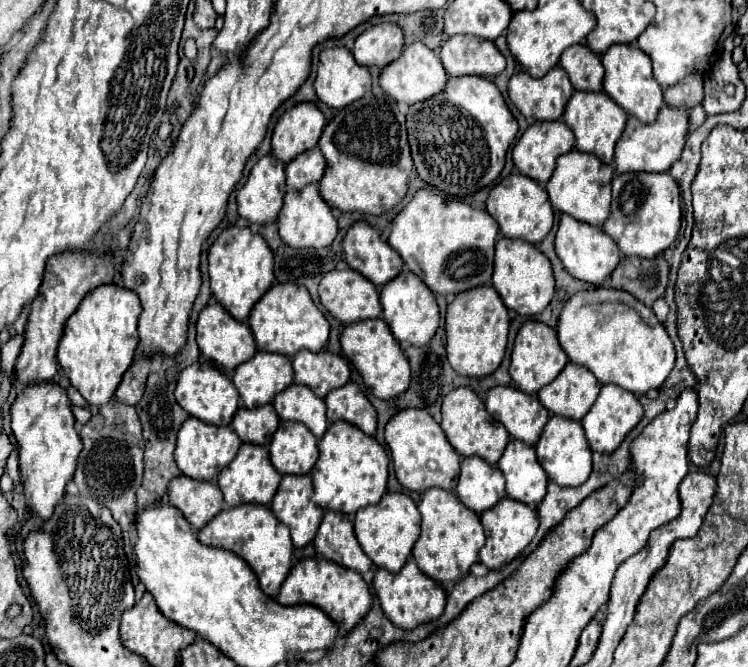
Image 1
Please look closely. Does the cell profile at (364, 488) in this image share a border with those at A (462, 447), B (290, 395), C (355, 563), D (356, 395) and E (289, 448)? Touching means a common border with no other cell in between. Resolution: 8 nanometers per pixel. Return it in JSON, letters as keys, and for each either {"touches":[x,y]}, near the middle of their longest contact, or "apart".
{"A":"apart","B":{"touches":[325,432]},"C":{"touches":[339,511]},"D":{"touches":[353,425]},"E":{"touches":[317,458]}}

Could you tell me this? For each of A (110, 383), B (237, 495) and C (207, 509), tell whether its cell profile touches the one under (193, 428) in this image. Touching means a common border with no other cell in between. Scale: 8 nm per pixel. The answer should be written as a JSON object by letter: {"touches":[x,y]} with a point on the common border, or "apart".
{"A":"apart","B":{"touches":[229,463]},"C":{"touches":[198,479]}}

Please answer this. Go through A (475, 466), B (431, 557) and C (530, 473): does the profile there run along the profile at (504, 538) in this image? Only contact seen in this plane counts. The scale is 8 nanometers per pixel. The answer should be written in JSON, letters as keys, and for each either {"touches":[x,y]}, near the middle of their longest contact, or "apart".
{"A":{"touches":[493,506]},"B":{"touches":[485,536]},"C":{"touches":[522,502]}}

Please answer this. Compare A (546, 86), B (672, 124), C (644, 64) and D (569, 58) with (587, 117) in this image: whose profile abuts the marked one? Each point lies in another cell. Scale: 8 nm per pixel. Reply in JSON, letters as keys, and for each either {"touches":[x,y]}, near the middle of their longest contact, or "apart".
{"A":{"touches":[566,104]},"B":{"touches":[618,139]},"C":{"touches":[615,102]},"D":{"touches":[588,90]}}

